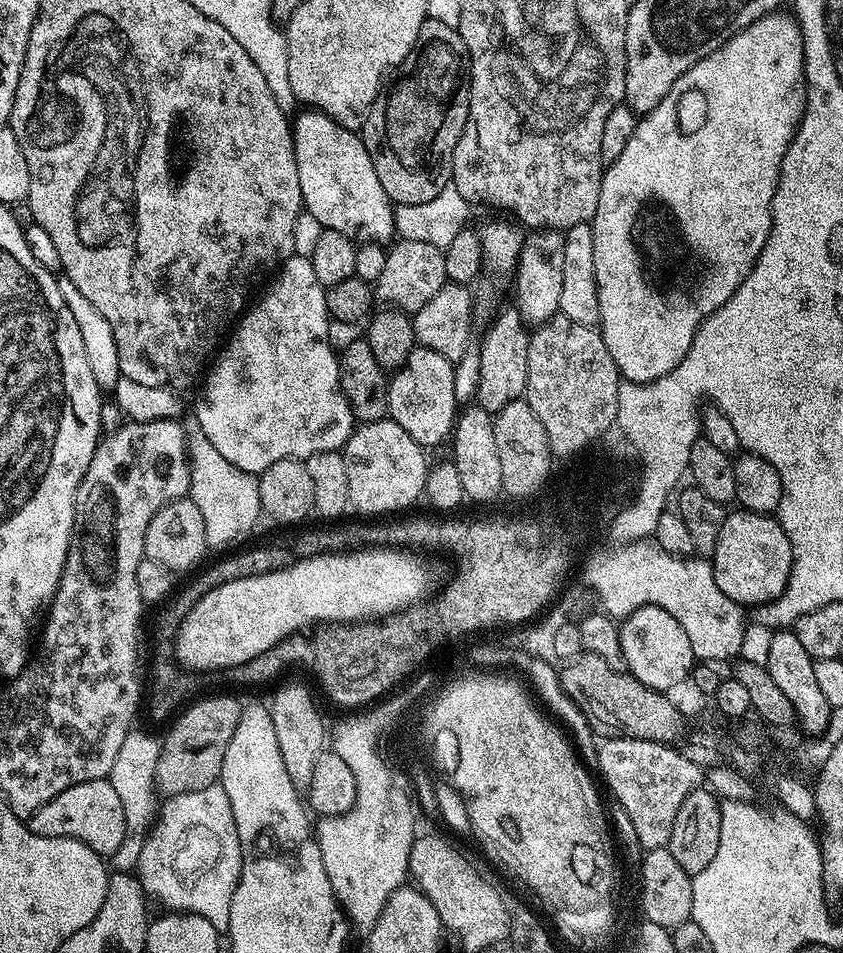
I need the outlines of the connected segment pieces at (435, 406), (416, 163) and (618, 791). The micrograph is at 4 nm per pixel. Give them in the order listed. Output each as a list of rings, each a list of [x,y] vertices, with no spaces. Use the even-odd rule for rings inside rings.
[[[419,346],[413,348],[410,358],[406,358],[401,368],[391,373],[388,381],[388,416],[425,450],[431,450],[443,439],[445,441],[456,425],[458,401],[454,394],[455,373],[453,361]]]
[[[427,19],[416,39],[416,47],[399,65],[397,72],[400,73],[396,81],[377,94],[362,129],[362,139],[374,162],[378,182],[382,182],[382,190],[386,190],[388,199],[396,206],[429,202],[430,198],[437,197],[444,184],[450,180],[454,146],[458,146],[458,138],[462,138],[468,117],[472,66],[466,42],[462,42],[459,31],[445,26],[443,22]]]
[[[604,738],[597,747],[598,772],[604,775],[610,791],[616,795],[615,803],[626,810],[630,821],[634,824],[638,842],[644,850],[650,848],[663,848],[671,838],[674,827],[674,818],[692,791],[699,789],[702,768],[684,756],[683,751],[670,744],[659,744],[653,740],[635,740],[634,738]]]

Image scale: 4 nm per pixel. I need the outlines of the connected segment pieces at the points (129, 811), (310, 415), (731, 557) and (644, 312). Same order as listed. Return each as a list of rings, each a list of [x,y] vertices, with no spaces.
[[[133,730],[129,732],[126,742],[118,750],[118,758],[114,758],[111,781],[118,799],[122,802],[122,810],[126,814],[126,838],[122,838],[122,846],[110,858],[110,864],[117,872],[132,872],[140,860],[144,838],[152,831],[158,815],[158,789],[156,786],[156,767],[161,741],[155,740],[148,732]]]
[[[293,254],[291,258],[280,265],[275,275],[271,277],[271,280],[272,285],[265,290],[264,297],[262,297],[253,308],[251,305],[251,307],[239,317],[235,329],[240,331],[240,336],[232,332],[231,335],[227,337],[227,340],[232,343],[232,348],[229,348],[225,344],[223,345],[223,357],[220,361],[217,359],[215,363],[207,369],[206,375],[202,380],[204,389],[201,390],[200,397],[196,400],[195,427],[198,431],[202,434],[206,434],[206,438],[210,438],[210,442],[214,442],[218,454],[222,454],[222,458],[226,458],[226,462],[238,466],[238,470],[253,474],[266,471],[270,466],[274,466],[274,462],[278,462],[279,460],[306,461],[314,454],[340,452],[354,431],[354,417],[340,389],[340,361],[338,359],[338,352],[335,348],[332,348],[327,336],[330,317],[327,310],[326,289],[318,282],[318,278],[314,274],[314,266],[312,265],[311,259]]]
[[[729,511],[722,522],[714,554],[710,558],[718,589],[741,606],[770,604],[784,593],[792,573],[792,547],[779,519],[762,512]]]
[[[777,10],[758,18],[738,34],[734,34],[718,50],[702,58],[674,86],[670,94],[654,106],[652,112],[637,119],[636,129],[626,142],[626,150],[618,154],[613,164],[603,169],[600,177],[598,210],[591,218],[592,226],[592,262],[596,279],[596,297],[598,298],[598,331],[604,340],[610,358],[614,358],[616,368],[625,381],[633,380],[633,385],[648,386],[651,380],[660,380],[663,376],[671,377],[679,368],[684,356],[690,350],[694,334],[700,324],[714,310],[718,310],[734,294],[734,290],[748,277],[748,272],[755,264],[758,254],[764,248],[766,238],[772,229],[772,203],[780,177],[782,158],[792,141],[792,135],[804,117],[804,43],[800,34],[800,23],[795,15],[784,10]]]

